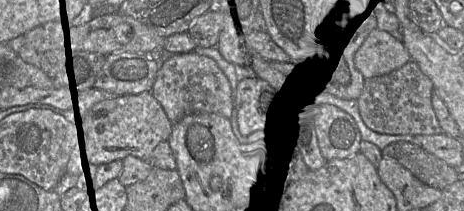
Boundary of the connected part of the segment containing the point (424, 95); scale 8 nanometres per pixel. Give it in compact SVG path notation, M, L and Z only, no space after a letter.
M412 59L390 73L365 79L357 102L363 122L371 130L389 135L432 135L442 129L432 106L433 84Z

